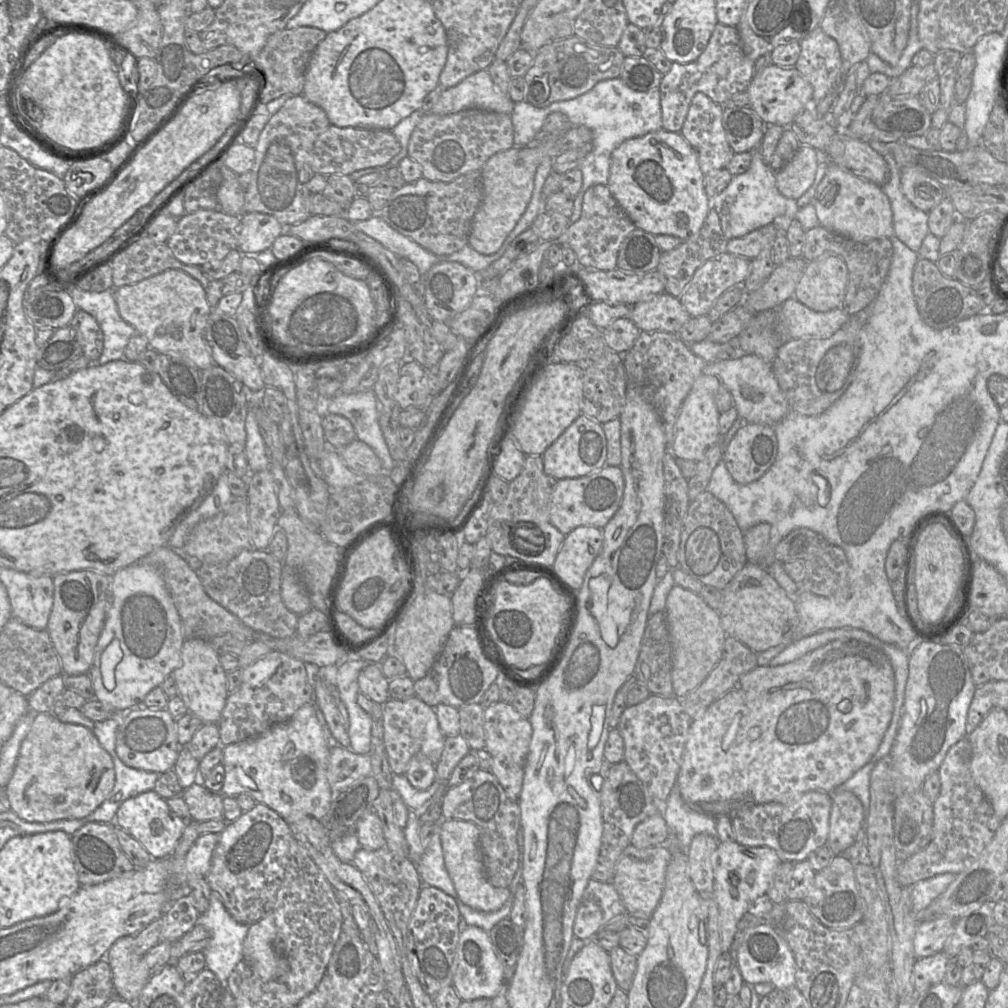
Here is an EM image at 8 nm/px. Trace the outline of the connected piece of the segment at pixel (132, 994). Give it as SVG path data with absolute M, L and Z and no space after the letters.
M135 937L118 938L108 949L105 959L112 971L114 997L135 1003L152 972L143 956L134 951Z

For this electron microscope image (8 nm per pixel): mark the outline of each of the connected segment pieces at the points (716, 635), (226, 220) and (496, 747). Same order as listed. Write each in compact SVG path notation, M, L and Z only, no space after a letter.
M679 585L670 590L664 610L672 647L672 686L674 695L681 697L697 688L719 663L726 634L719 614L700 595Z
M200 209L191 214L185 213L178 219L176 229L166 244L183 264L218 269L229 252L238 249L240 224L241 217L216 210Z
M498 701L484 710L485 750L492 756L490 771L502 785L506 795L518 802L523 786L524 769L529 753L533 728L528 718L521 715L511 703Z

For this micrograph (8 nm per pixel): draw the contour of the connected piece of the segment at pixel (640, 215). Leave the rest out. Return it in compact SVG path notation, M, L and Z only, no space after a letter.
M660 129L628 139L612 152L607 186L636 228L688 240L700 231L711 208L704 178L696 150L682 134Z

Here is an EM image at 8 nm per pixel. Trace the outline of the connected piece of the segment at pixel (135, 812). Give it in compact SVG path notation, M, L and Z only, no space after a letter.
M154 790L146 791L124 801L117 810L114 823L138 840L152 859L163 859L173 852L187 820L177 816L169 808L165 799Z

